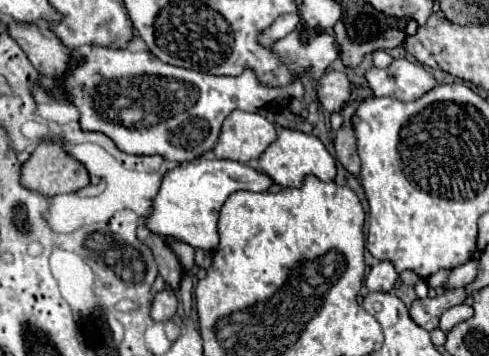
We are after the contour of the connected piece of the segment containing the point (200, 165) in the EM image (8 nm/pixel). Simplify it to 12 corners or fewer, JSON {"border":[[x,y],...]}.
{"border":[[228,159],[162,177],[146,227],[214,249],[224,201],[272,179]]}

